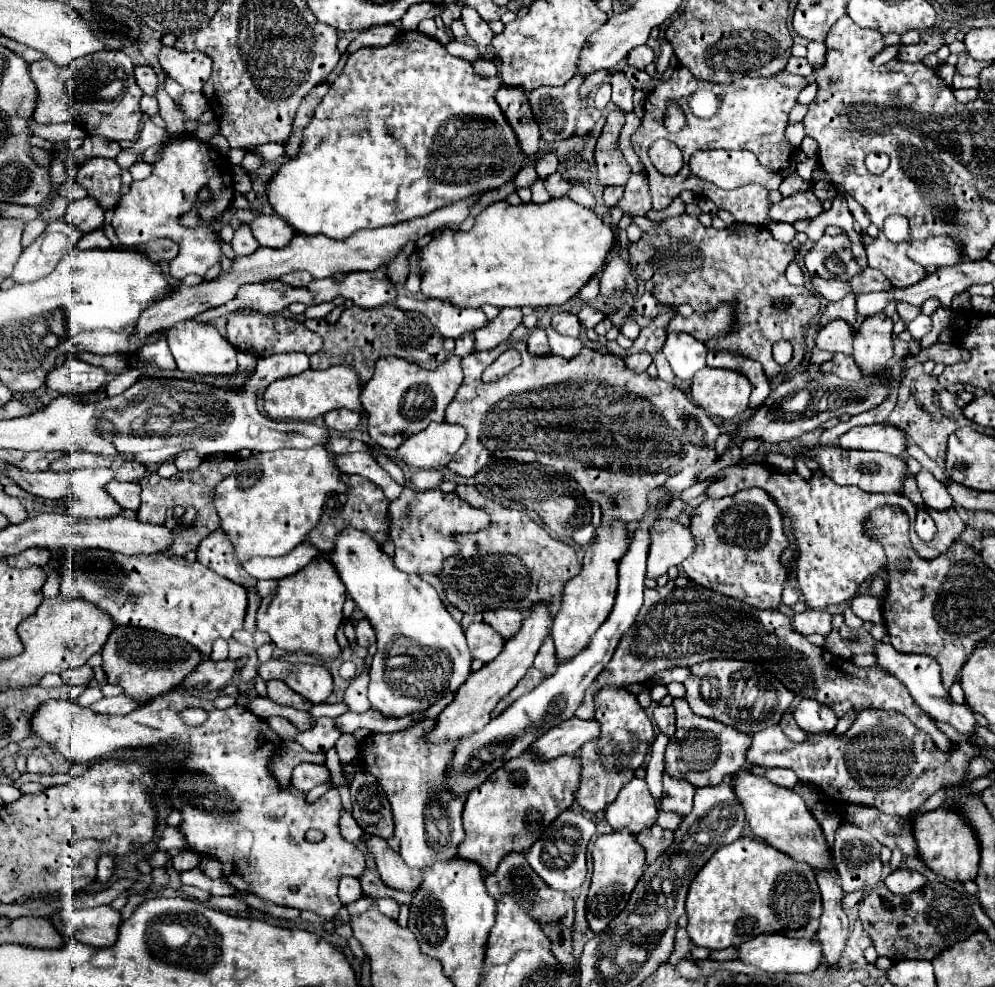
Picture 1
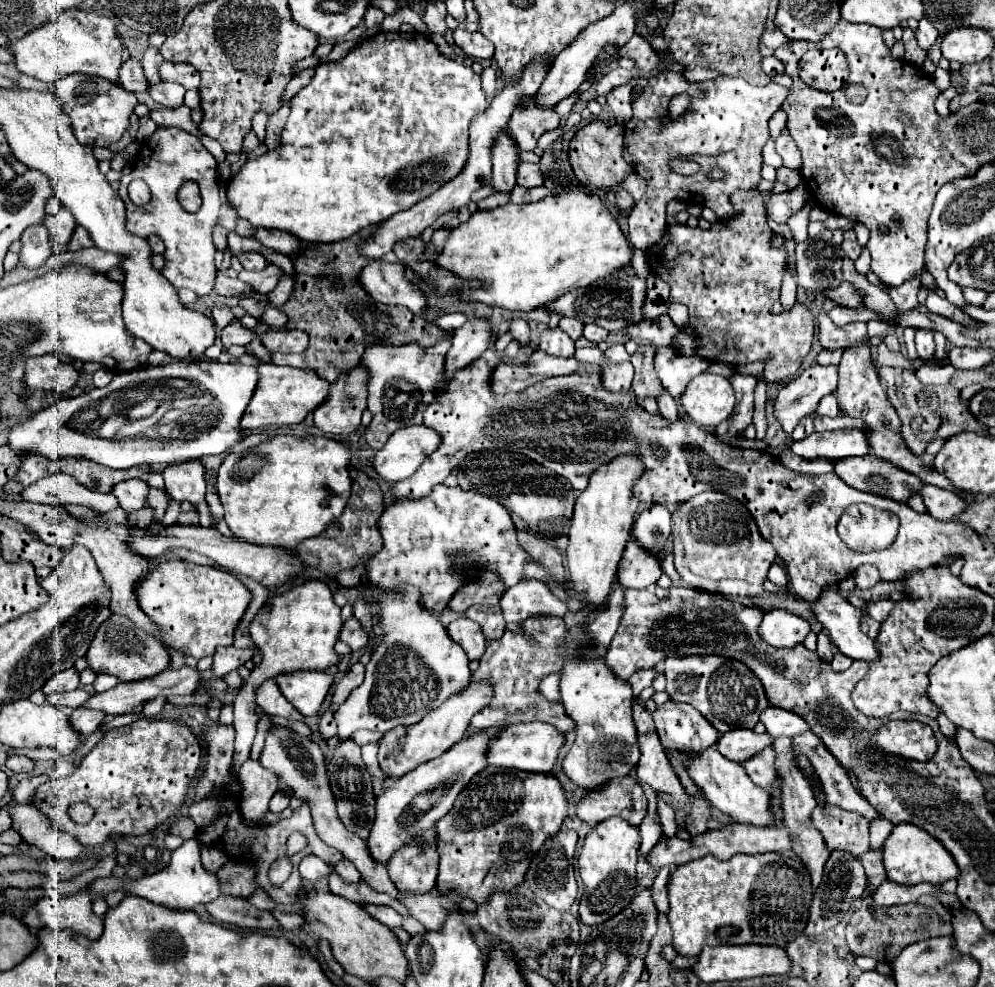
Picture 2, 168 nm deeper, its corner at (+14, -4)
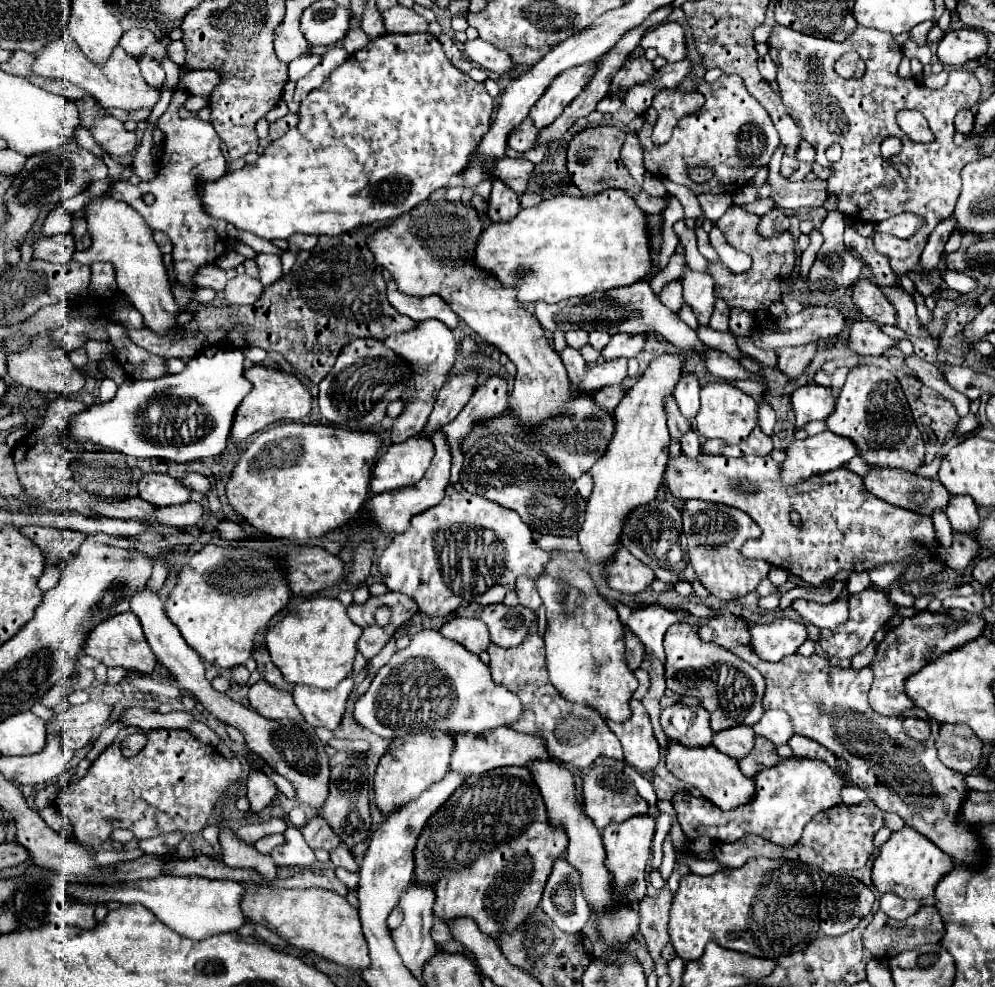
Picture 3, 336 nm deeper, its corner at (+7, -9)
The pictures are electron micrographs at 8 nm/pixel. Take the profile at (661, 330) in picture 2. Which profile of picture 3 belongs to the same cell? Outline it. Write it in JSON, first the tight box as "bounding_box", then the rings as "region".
{"bounding_box":[601,334,645,360],"region":[[[617,334],[617,336],[611,336],[611,340],[603,348],[601,356],[603,356],[603,360],[613,360],[613,358],[621,358],[621,356],[633,358],[643,348],[643,342],[645,342],[645,334],[637,334],[637,336]]]}

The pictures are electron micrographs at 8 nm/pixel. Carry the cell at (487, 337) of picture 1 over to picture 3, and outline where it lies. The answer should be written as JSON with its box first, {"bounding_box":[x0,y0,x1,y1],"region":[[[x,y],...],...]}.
{"bounding_box":[423,368,477,436],"region":[[[471,368],[469,372],[457,374],[455,378],[443,384],[443,388],[439,390],[435,408],[429,416],[429,424],[425,424],[423,436],[433,436],[437,428],[443,428],[461,412],[461,408],[467,404],[469,396],[473,394],[475,380],[477,380],[477,372]]]}

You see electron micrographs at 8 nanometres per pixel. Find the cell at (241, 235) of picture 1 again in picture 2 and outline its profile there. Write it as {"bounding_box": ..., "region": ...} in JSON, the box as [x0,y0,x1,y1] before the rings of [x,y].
{"bounding_box":[238,251,268,271],"region":[[[258,251],[240,253],[240,255],[238,255],[238,261],[240,261],[240,263],[244,265],[244,269],[248,269],[248,271],[262,271],[262,269],[268,265],[268,261],[264,259],[264,255],[258,253]]]}

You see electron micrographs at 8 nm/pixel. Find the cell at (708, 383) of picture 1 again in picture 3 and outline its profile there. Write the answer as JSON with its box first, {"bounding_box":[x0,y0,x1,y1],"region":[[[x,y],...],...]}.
{"bounding_box":[695,382,757,444],"region":[[[709,382],[701,388],[701,410],[695,418],[697,432],[705,438],[717,438],[727,444],[739,444],[757,426],[757,400],[727,382]]]}

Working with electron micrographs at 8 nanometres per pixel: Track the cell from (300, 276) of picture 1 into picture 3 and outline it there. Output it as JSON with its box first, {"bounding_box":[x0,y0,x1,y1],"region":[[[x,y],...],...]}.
{"bounding_box":[223,274,263,304],"region":[[[239,274],[233,280],[227,282],[223,294],[227,304],[253,304],[263,292],[263,286],[259,280],[253,280],[247,274]]]}

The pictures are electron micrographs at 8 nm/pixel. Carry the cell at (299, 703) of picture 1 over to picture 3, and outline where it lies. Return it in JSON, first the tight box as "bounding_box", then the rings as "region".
{"bounding_box":[249,680,303,720],"region":[[[259,680],[249,688],[249,704],[255,712],[259,712],[265,718],[289,718],[289,720],[303,718],[293,702],[293,696],[289,692],[277,690],[265,680]]]}

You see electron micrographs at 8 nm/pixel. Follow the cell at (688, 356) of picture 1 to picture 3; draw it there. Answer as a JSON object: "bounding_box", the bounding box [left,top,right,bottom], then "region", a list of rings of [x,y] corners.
{"bounding_box":[673,374,699,420],"region":[[[683,374],[673,396],[677,400],[677,406],[681,410],[681,414],[687,418],[687,420],[693,420],[699,412],[699,380],[695,374]]]}

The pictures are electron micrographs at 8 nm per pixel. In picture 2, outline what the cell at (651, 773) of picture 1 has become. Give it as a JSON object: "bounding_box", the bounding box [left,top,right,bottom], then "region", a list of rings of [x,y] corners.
{"bounding_box":[640,815,662,855],"region":[[[646,815],[646,819],[640,823],[640,855],[646,855],[650,851],[650,847],[660,839],[662,833],[662,823],[656,815]]]}

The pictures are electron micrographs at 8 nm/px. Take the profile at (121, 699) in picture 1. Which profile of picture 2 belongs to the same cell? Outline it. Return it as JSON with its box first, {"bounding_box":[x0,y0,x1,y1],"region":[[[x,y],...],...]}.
{"bounding_box":[70,707,106,735],"region":[[[78,707],[70,713],[70,723],[76,731],[80,731],[82,735],[90,735],[94,733],[102,723],[104,723],[106,715],[102,715],[102,711],[94,711],[94,709],[86,709],[86,707]]]}

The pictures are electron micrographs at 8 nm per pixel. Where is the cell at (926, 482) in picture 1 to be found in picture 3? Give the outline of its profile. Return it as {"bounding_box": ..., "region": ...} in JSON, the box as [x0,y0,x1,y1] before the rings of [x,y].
{"bounding_box":[945,496,979,534],"region":[[[953,496],[945,514],[955,532],[973,534],[979,528],[977,506],[973,504],[973,500],[969,500],[969,496]]]}

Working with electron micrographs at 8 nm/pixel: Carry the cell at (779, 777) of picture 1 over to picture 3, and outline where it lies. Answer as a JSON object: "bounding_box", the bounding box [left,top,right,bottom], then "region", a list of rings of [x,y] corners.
{"bounding_box":[737,738,779,778],"region":[[[757,738],[753,752],[747,758],[741,758],[737,764],[745,776],[753,778],[757,774],[757,770],[769,768],[769,764],[775,764],[775,762],[779,762],[779,754],[777,754],[775,746],[765,738]]]}

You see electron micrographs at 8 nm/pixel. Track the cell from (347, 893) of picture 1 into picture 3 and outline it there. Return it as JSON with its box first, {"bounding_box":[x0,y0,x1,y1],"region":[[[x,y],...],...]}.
{"bounding_box":[271,828,315,868],"region":[[[287,828],[283,832],[283,836],[285,836],[285,842],[275,846],[273,852],[271,852],[271,858],[275,860],[275,864],[277,866],[297,864],[297,866],[311,868],[315,864],[315,854],[307,846],[307,842],[301,836],[301,832],[297,828]]]}

